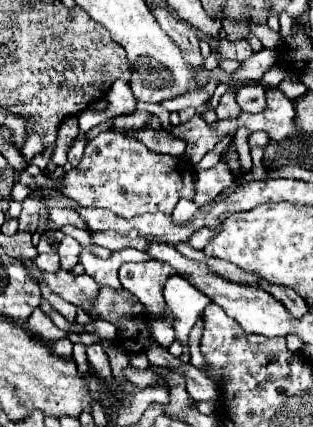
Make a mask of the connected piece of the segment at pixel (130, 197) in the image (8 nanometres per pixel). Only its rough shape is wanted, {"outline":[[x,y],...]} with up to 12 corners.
{"outline":[[120,132],[60,178],[80,206],[122,218],[194,198],[192,166]]}

